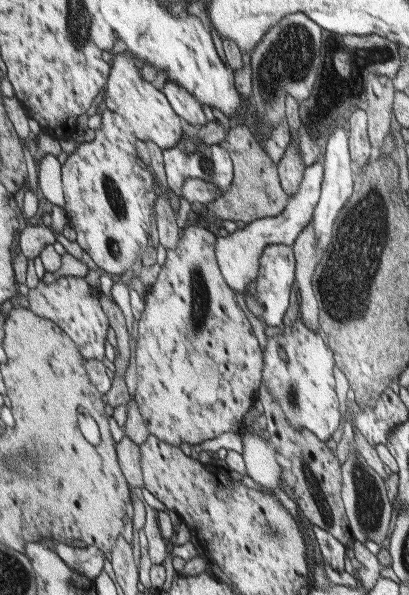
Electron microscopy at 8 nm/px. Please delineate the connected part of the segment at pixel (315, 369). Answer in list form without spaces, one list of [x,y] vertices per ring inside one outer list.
[[[301,319],[280,328],[282,336],[268,336],[263,354],[266,362],[262,370],[262,384],[277,400],[286,419],[296,430],[306,428],[318,440],[326,441],[340,422],[332,378],[332,352],[324,346],[319,332],[308,330]]]

